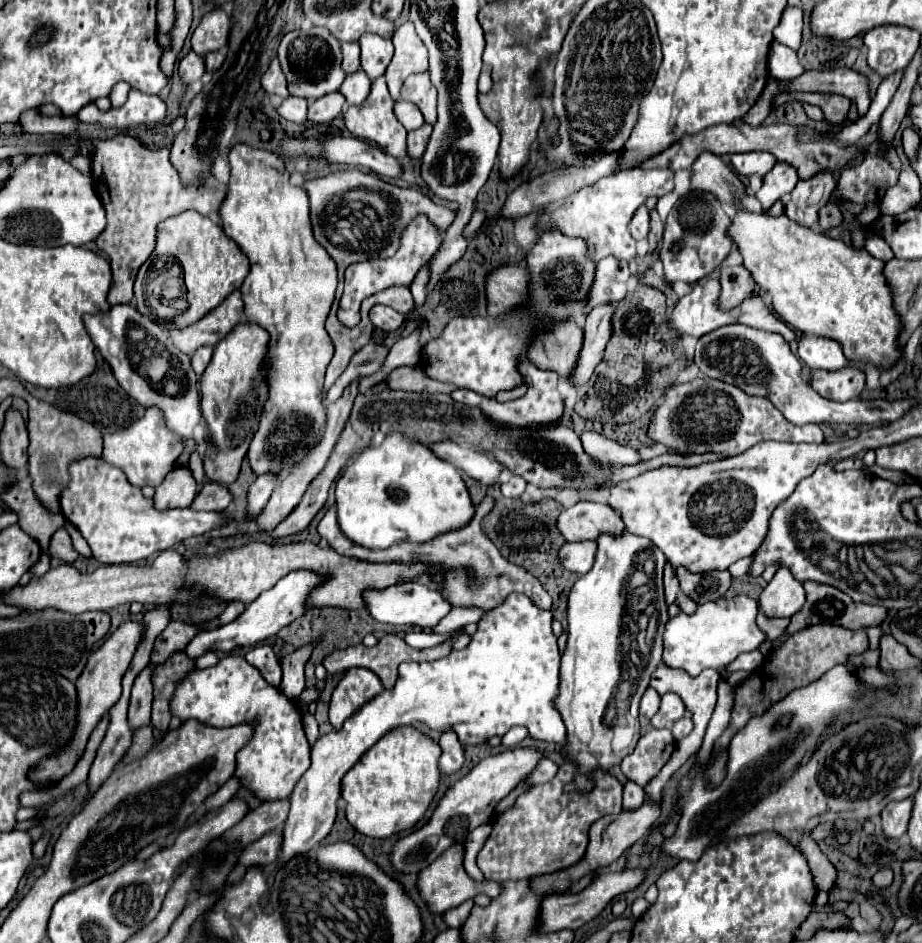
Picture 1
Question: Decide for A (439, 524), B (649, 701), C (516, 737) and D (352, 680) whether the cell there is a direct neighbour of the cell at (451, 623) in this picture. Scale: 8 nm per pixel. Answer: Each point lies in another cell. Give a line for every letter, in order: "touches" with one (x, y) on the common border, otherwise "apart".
A: apart
B: apart
C: apart
D: apart

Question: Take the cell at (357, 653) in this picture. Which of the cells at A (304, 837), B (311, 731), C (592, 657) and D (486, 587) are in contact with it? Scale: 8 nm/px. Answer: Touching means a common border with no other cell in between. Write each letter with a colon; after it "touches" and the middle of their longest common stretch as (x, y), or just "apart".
A: touches (413, 661)
B: apart
C: apart
D: apart

